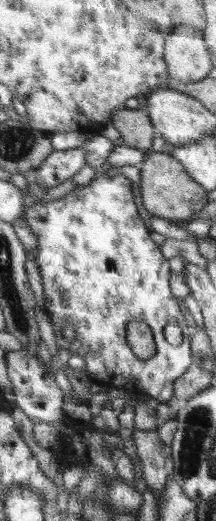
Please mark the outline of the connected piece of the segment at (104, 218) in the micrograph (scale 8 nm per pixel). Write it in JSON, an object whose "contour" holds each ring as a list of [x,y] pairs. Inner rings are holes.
{"contour":[[[98,132],[95,133],[95,136],[85,143],[85,162],[96,169],[95,174],[89,184],[79,186],[78,188],[75,188],[58,199],[50,200],[48,202],[38,201],[37,203],[34,203],[31,205],[31,207],[28,207],[24,211],[24,221],[26,221],[29,229],[31,229],[37,238],[37,251],[35,251],[34,260],[35,263],[37,263],[41,281],[43,281],[43,299],[45,300],[45,305],[43,308],[48,313],[50,321],[54,327],[53,335],[55,336],[55,343],[58,343],[57,348],[59,351],[67,350],[69,354],[77,354],[83,358],[83,361],[85,361],[85,373],[87,376],[89,376],[91,383],[101,386],[101,388],[103,388],[105,391],[108,391],[109,389],[123,389],[126,390],[126,392],[131,396],[134,393],[143,392],[154,400],[157,400],[160,403],[165,403],[167,402],[167,399],[171,399],[171,397],[173,397],[173,381],[177,381],[182,376],[184,376],[184,374],[188,372],[188,369],[192,366],[192,349],[189,349],[189,337],[191,337],[191,333],[189,333],[189,328],[187,328],[187,325],[185,325],[185,319],[183,319],[183,315],[179,313],[179,307],[177,307],[177,301],[175,301],[175,297],[171,295],[171,290],[169,287],[169,261],[167,261],[167,259],[163,259],[163,255],[161,255],[159,247],[157,247],[157,245],[153,243],[153,239],[151,239],[151,233],[149,233],[147,225],[145,225],[145,223],[139,219],[139,211],[137,211],[137,207],[135,207],[135,201],[133,201],[133,195],[131,195],[131,185],[129,185],[129,179],[123,174],[117,174],[113,176],[107,175],[108,170],[113,168],[111,164],[107,162],[107,158],[115,146],[116,145],[114,145],[113,142],[107,137],[99,134]],[[131,322],[143,322],[151,328],[156,345],[156,351],[153,357],[149,359],[140,359],[137,357],[137,355],[133,354],[131,349],[129,349],[126,329],[128,323]],[[168,323],[176,324],[181,327],[181,344],[175,346],[169,344],[169,342],[165,340],[163,328]],[[65,325],[71,325],[71,327],[73,327],[77,332],[77,337],[72,343],[66,343],[66,341],[63,340],[62,327],[65,327]]]}

